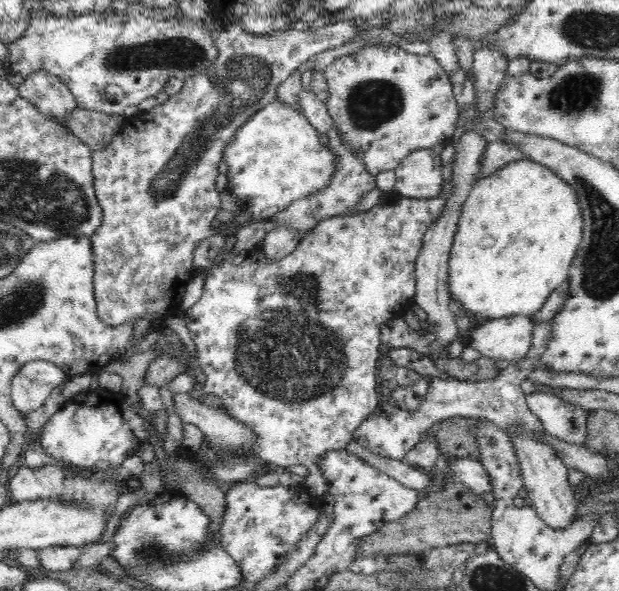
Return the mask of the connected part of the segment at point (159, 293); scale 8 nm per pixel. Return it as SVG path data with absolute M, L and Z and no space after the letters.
M235 20L228 26L217 31L213 36L215 48L217 48L217 57L214 62L201 73L195 74L184 79L184 85L180 92L169 96L164 103L158 103L150 111L138 111L136 119L131 117L124 117L116 138L104 148L93 152L92 174L94 176L94 189L96 190L96 199L98 205L102 209L102 224L92 234L92 251L94 251L94 292L97 302L97 311L100 321L106 327L118 328L121 325L128 325L135 323L140 318L147 318L152 323L152 327L161 327L161 330L166 329L165 320L174 316L178 311L180 302L182 302L183 290L186 283L191 279L192 272L194 272L194 251L198 245L210 236L218 235L218 230L212 228L212 221L216 219L216 215L221 209L220 194L216 188L216 178L218 178L218 166L224 159L224 148L232 142L234 134L238 132L238 128L256 114L262 107L268 106L274 99L276 99L276 92L278 86L286 80L294 71L296 71L306 60L310 60L320 52L344 46L344 44L354 40L358 30L353 21L334 21L319 27L317 29L298 31L295 29L280 29L272 31L265 37L260 37L252 34L244 27L242 23Z

